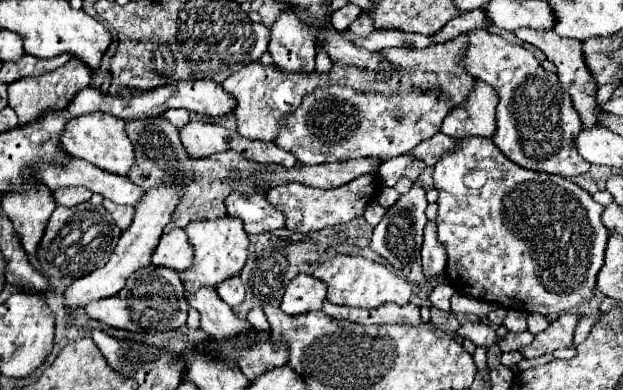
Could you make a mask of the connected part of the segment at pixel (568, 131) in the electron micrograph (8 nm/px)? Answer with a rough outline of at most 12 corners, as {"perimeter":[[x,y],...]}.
{"perimeter":[[469,33],[463,63],[499,93],[493,143],[561,177],[591,165],[579,113],[531,51]]}

